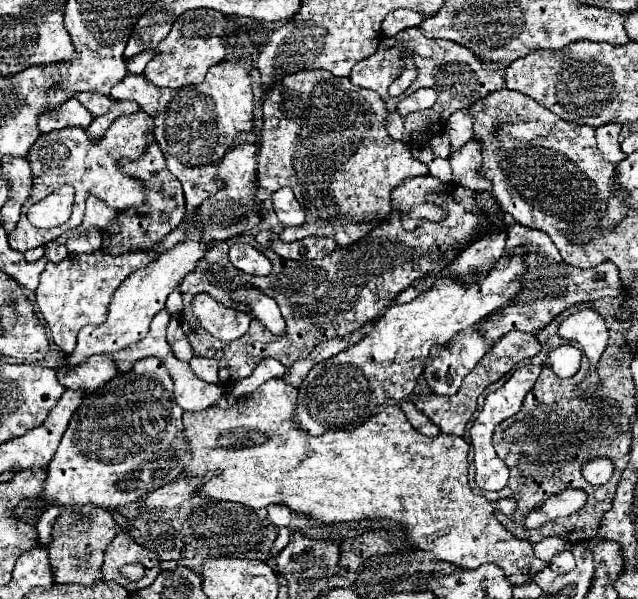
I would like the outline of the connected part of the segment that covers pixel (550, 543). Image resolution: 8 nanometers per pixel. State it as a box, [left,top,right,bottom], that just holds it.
[533,538,573,564]

